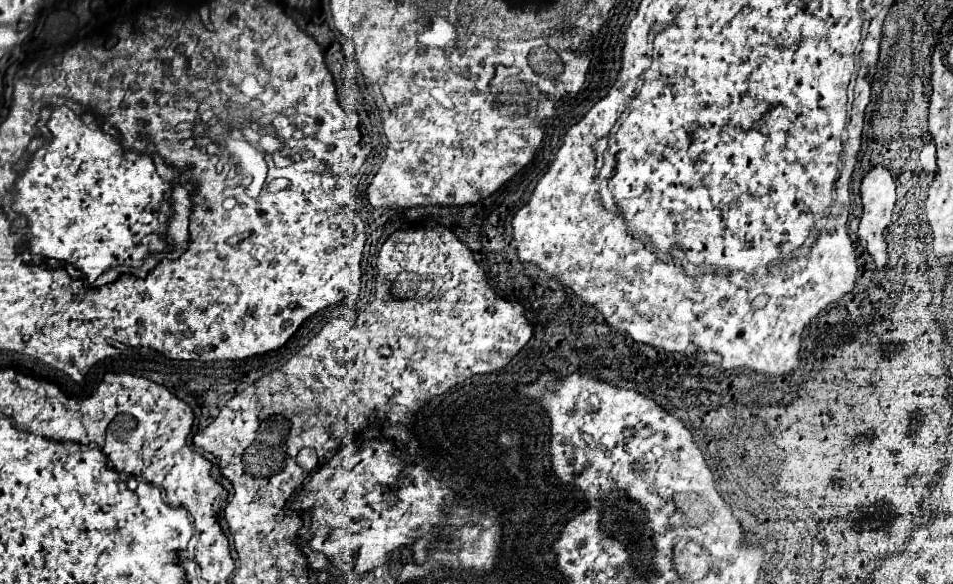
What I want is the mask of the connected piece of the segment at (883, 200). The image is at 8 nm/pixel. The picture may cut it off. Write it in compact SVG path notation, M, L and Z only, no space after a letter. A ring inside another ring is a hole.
M875 166L871 172L865 174L865 178L861 182L861 200L863 200L863 216L861 216L861 222L857 228L857 236L863 242L863 246L869 250L869 254L873 256L877 268L883 270L889 260L887 242L885 242L883 234L885 234L887 226L891 226L893 212L895 212L895 186L893 186L893 178L885 166Z

